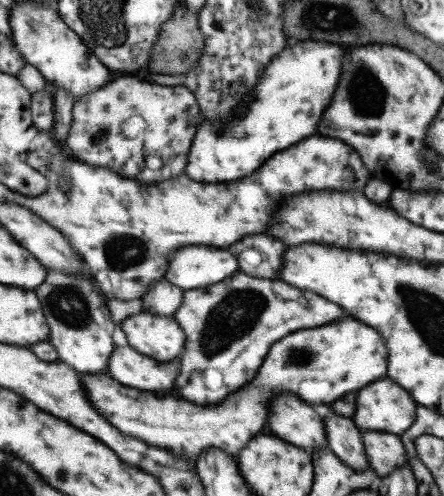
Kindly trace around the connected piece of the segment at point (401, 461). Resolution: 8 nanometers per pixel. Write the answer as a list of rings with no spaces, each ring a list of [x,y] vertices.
[[[363,432],[362,444],[366,449],[366,462],[378,480],[395,468],[407,464],[405,450],[397,435],[384,432]]]

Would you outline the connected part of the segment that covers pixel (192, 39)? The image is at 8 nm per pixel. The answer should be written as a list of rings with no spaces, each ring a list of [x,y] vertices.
[[[178,2],[171,20],[163,24],[161,36],[155,42],[155,54],[151,60],[151,73],[178,75],[189,73],[197,67],[205,50],[205,36],[199,26],[199,12],[193,12],[187,2]]]

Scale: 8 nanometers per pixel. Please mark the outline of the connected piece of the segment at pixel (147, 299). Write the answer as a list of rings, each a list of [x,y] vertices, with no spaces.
[[[161,278],[159,282],[153,282],[151,292],[147,292],[141,298],[143,302],[141,310],[157,315],[175,316],[175,313],[183,306],[185,295],[186,290],[179,285]]]

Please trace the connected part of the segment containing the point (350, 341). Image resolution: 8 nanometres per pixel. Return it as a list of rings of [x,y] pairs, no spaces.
[[[343,314],[331,323],[298,330],[273,344],[265,362],[258,370],[258,376],[255,376],[255,379],[247,384],[247,387],[236,391],[234,395],[229,396],[227,400],[219,405],[198,406],[185,399],[159,398],[153,391],[143,391],[121,384],[111,374],[79,373],[79,377],[85,382],[85,388],[89,390],[89,396],[91,396],[91,402],[95,404],[95,408],[101,414],[105,414],[107,420],[113,422],[113,426],[117,426],[121,432],[125,432],[129,436],[135,436],[135,438],[139,438],[149,443],[149,445],[161,447],[179,455],[179,457],[194,464],[195,470],[199,455],[203,455],[203,451],[207,447],[225,448],[231,454],[243,450],[249,444],[249,440],[253,440],[253,436],[259,434],[259,430],[267,424],[267,402],[272,400],[275,393],[285,391],[305,398],[311,406],[329,406],[347,393],[358,391],[369,383],[382,379],[386,376],[386,368],[387,347],[385,347],[383,337],[379,335],[377,329],[371,328],[371,325],[363,324],[363,321],[355,320],[347,314]]]

